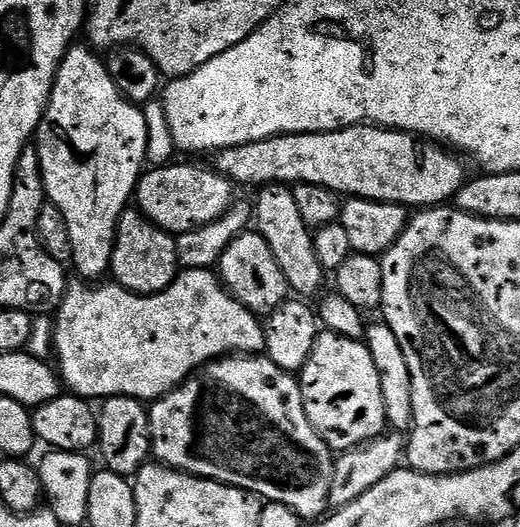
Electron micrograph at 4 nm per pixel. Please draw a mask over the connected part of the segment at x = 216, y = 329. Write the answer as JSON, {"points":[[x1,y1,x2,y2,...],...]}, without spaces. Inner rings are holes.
{"points":[[179,270,174,282,154,295,135,295,113,281,102,281,97,285,77,282,67,286,66,295,56,308,58,316,53,316,52,351,56,359,58,355,56,370,62,376,63,384,87,401,111,399,114,395,153,401,168,394,173,387,179,387,203,363,231,353,262,353,266,350,263,320,234,298,213,270]]}

